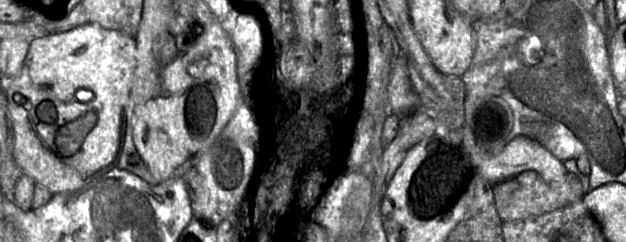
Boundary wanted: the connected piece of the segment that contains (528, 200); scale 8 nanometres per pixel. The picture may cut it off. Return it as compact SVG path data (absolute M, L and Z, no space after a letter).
M567 159L563 165L567 173L562 181L548 181L536 171L525 170L496 184L493 190L495 205L502 221L524 220L528 217L540 216L581 200L585 192L577 176L579 169L576 160Z

